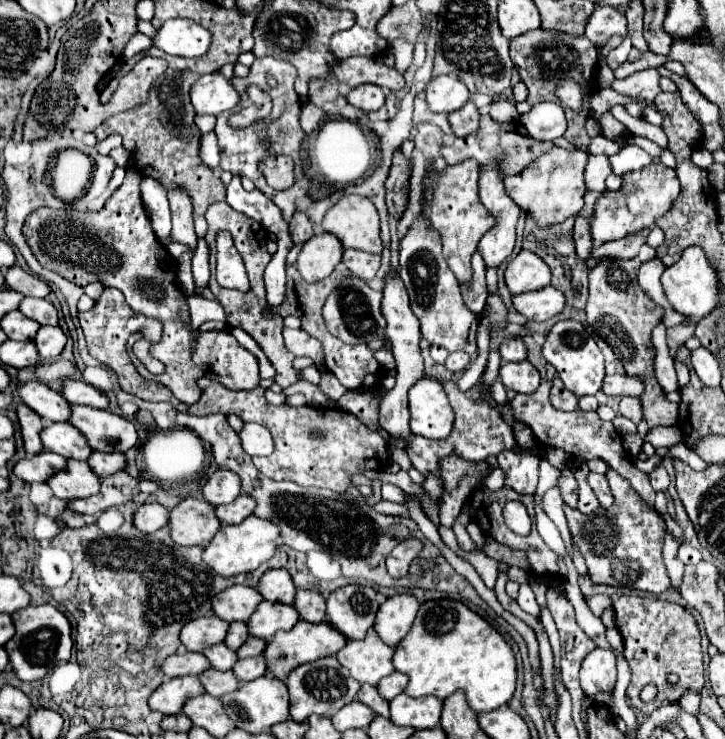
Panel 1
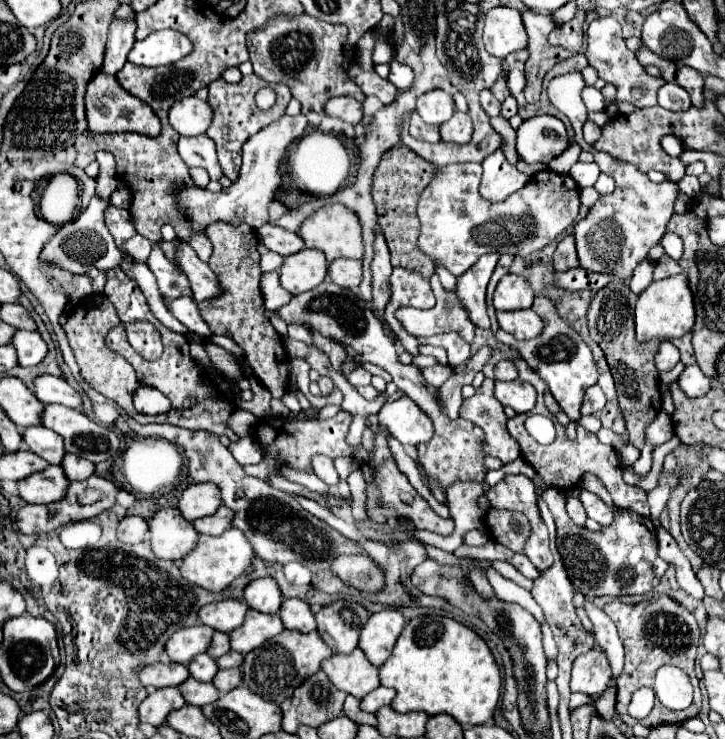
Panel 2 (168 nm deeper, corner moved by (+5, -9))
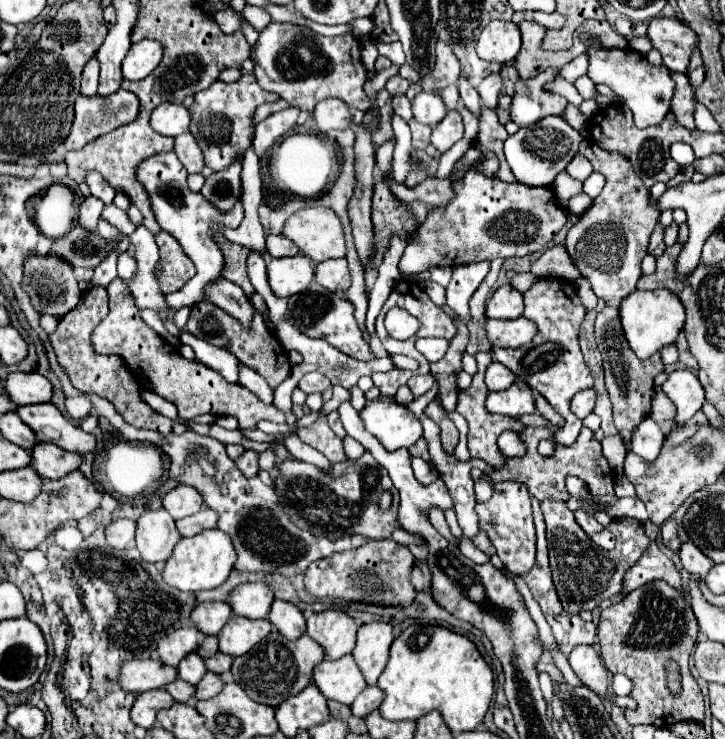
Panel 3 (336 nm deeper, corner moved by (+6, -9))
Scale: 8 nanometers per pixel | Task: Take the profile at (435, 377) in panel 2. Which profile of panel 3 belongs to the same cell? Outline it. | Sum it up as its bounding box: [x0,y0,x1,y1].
[408,374,434,396]

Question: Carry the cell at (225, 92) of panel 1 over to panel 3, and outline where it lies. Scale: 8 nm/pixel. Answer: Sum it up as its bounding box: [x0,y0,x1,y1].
[150,104,192,136]

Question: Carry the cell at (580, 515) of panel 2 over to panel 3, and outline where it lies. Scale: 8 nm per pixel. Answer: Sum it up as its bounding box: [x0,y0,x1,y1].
[574,510,602,534]

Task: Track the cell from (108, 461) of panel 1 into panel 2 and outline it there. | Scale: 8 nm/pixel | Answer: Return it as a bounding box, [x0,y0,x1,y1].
[61,452,95,480]

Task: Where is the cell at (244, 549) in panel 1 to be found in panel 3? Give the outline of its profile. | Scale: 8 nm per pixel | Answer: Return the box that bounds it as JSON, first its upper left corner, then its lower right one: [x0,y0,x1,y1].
[164,530,236,592]

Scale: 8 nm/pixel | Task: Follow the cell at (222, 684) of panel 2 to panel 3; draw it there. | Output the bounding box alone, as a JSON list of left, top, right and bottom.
[196,672,224,700]

